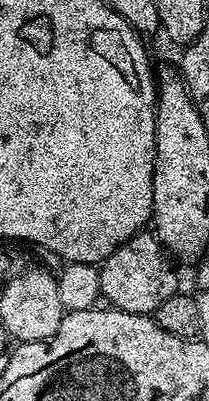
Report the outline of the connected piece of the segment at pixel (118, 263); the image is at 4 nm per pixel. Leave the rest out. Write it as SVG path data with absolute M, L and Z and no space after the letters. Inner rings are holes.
M151 231L139 232L99 265L100 295L111 307L123 312L139 316L154 314L166 298L177 295L176 272L171 263L173 261Z

